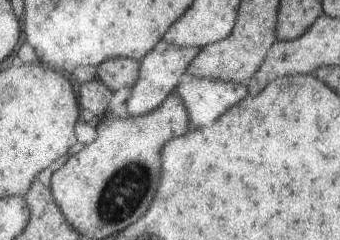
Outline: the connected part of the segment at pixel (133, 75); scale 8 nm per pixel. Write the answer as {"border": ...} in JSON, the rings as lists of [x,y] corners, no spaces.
{"border":[[[133,58],[108,59],[97,67],[97,77],[113,91],[123,87],[132,89],[140,81],[141,66],[142,62]]]}

